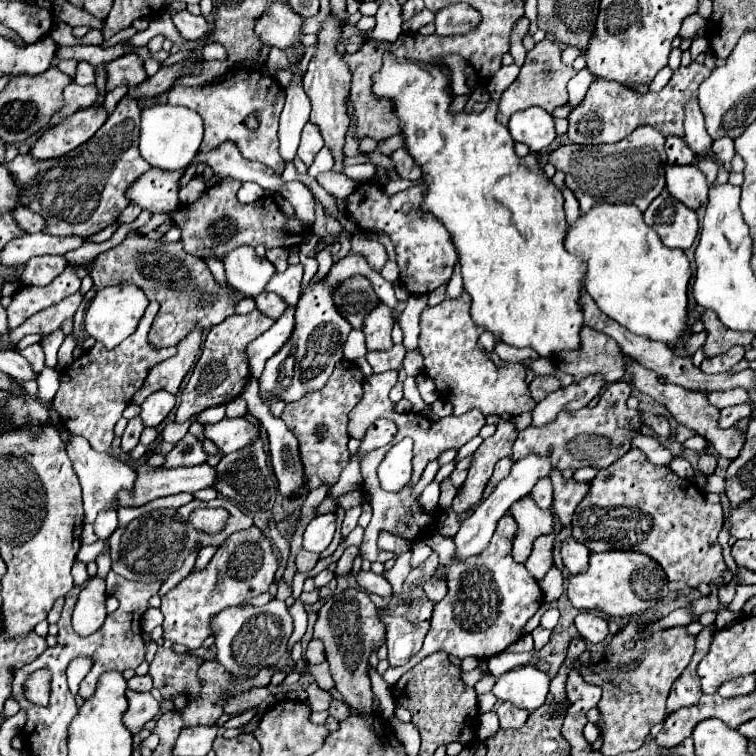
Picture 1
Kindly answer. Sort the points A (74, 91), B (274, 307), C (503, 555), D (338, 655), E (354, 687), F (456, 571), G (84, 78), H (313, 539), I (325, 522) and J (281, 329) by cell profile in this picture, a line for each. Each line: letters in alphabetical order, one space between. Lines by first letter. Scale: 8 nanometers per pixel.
A
B
C F
D E
G
H I
J

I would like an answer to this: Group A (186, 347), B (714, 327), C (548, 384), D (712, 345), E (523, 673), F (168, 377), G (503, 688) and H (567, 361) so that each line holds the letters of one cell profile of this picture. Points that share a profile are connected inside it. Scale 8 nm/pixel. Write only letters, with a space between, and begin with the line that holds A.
A F
B D
C
E G
H

